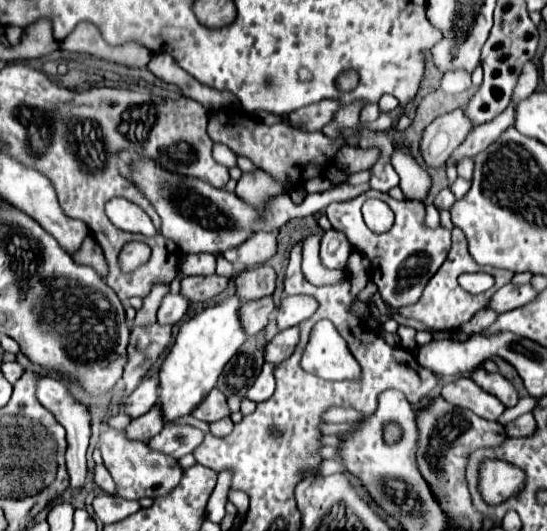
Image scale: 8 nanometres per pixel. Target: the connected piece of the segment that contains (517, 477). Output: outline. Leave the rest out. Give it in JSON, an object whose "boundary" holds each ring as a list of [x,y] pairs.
{"boundary":[[[485,459],[479,463],[477,487],[485,503],[501,505],[521,493],[521,487],[525,487],[525,471],[507,461]]]}

